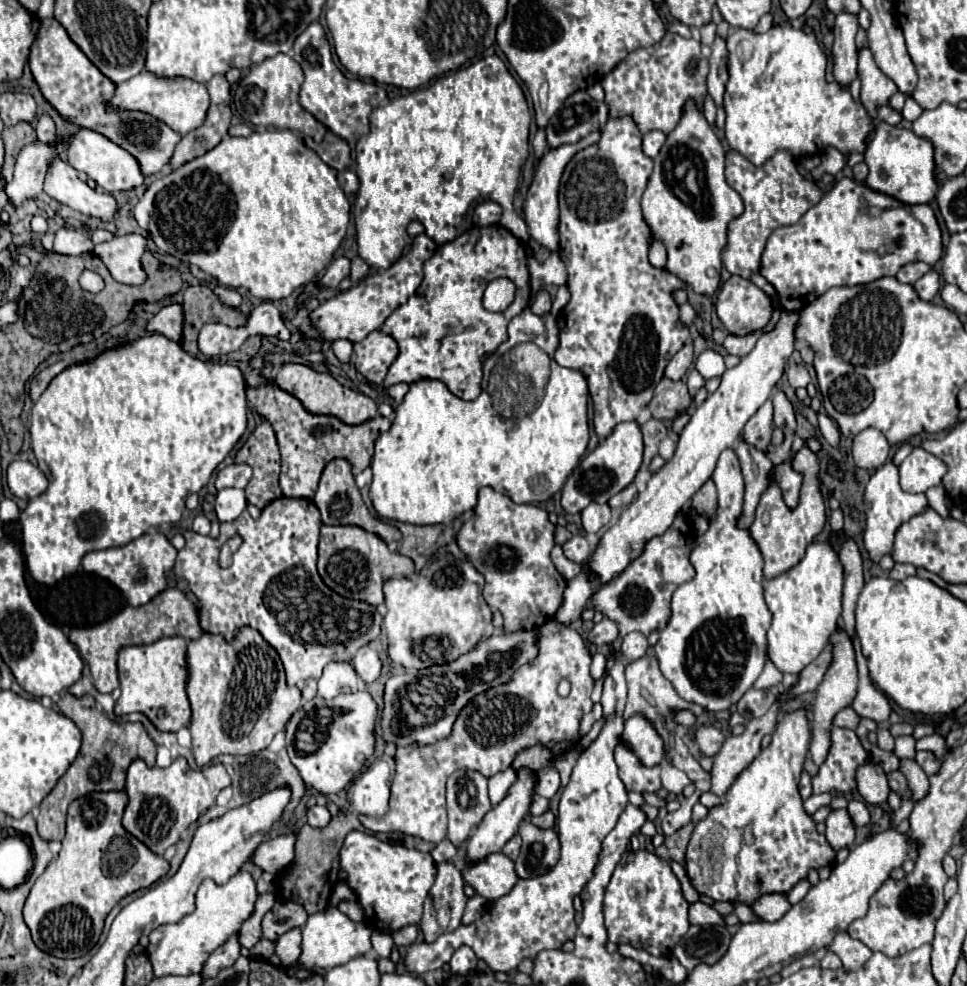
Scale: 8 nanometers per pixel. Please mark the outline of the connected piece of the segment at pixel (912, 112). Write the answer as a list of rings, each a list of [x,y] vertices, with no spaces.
[[[908,96],[906,98],[906,104],[904,104],[904,108],[902,108],[902,116],[904,116],[904,120],[916,120],[918,116],[922,114],[922,108],[918,106],[918,102],[912,98],[912,96]]]

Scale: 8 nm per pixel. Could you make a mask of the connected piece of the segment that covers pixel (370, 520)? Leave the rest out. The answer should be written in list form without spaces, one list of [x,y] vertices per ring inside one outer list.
[[[336,458],[336,460],[330,460],[322,472],[322,478],[320,478],[320,486],[316,490],[316,496],[314,496],[314,504],[318,506],[320,514],[322,514],[322,524],[330,524],[330,526],[346,526],[346,524],[354,524],[354,526],[360,526],[372,534],[378,534],[380,538],[384,538],[386,542],[392,542],[392,540],[400,540],[402,534],[396,526],[392,524],[386,524],[378,518],[374,518],[362,496],[360,496],[360,490],[354,482],[354,476],[350,472],[350,464],[344,460],[344,458]]]

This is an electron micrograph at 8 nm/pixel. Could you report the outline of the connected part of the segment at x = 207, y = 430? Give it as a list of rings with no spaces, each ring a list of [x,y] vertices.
[[[150,334],[140,336],[132,342],[124,342],[114,348],[106,348],[96,358],[68,366],[62,370],[44,390],[40,400],[32,408],[32,424],[30,424],[30,436],[32,436],[32,450],[36,454],[38,466],[48,476],[48,490],[30,500],[28,508],[20,516],[22,524],[22,550],[26,558],[26,566],[34,580],[52,586],[54,582],[62,580],[68,574],[74,574],[80,568],[80,560],[84,554],[92,550],[104,550],[114,546],[124,546],[136,538],[140,538],[150,528],[156,528],[164,522],[178,522],[184,512],[184,502],[188,494],[198,492],[206,482],[210,480],[216,466],[228,456],[232,446],[240,440],[240,436],[246,430],[246,414],[248,414],[248,402],[246,402],[246,380],[238,366],[232,364],[220,364],[220,362],[204,362],[188,352],[184,352],[180,342],[168,340],[162,334]]]

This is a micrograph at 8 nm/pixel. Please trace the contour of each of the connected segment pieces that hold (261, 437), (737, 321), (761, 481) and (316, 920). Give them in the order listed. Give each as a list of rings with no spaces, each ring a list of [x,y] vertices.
[[[268,422],[256,426],[246,444],[238,450],[236,462],[246,462],[254,470],[246,486],[246,498],[250,504],[262,510],[268,502],[282,496],[282,490],[278,486],[280,452],[274,430]]]
[[[730,276],[722,284],[714,308],[722,326],[734,336],[762,330],[774,312],[770,296],[750,280],[738,276]]]
[[[742,436],[738,438],[734,450],[736,450],[736,456],[740,458],[740,466],[742,466],[742,474],[744,474],[744,482],[746,482],[744,506],[742,506],[740,518],[736,520],[736,526],[750,528],[750,524],[754,522],[754,512],[760,502],[760,496],[764,494],[764,490],[770,484],[768,476],[770,476],[770,470],[774,464],[768,460],[768,456],[762,450],[748,444]]]
[[[330,906],[322,912],[308,916],[308,922],[302,926],[302,954],[296,962],[298,968],[312,970],[312,968],[334,968],[346,964],[356,956],[364,956],[370,952],[370,934],[372,930],[366,924],[356,924],[348,916],[344,916],[338,908]]]

